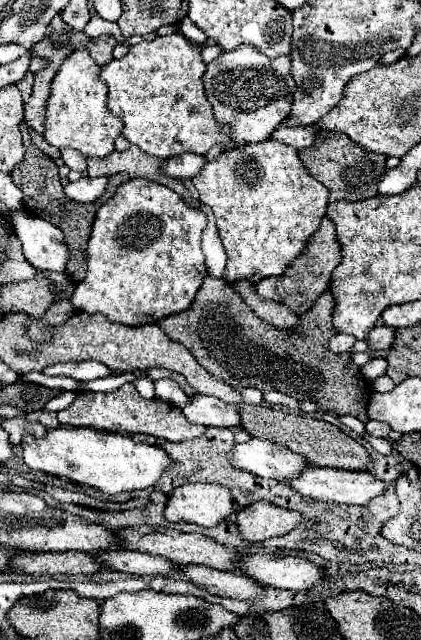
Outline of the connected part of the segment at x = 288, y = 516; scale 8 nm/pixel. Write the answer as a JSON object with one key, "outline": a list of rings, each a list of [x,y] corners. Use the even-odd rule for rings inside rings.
{"outline":[[[256,501],[236,513],[240,535],[246,541],[266,541],[270,537],[286,535],[300,521],[302,515],[298,511],[280,509],[270,501]]]}

